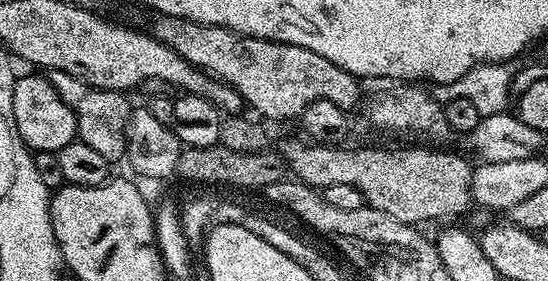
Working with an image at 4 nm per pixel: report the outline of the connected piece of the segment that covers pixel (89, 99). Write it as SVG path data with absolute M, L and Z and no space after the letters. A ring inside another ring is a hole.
M60 70L48 72L52 86L64 98L64 102L72 110L76 118L77 139L83 140L92 150L97 150L105 160L117 162L126 156L126 128L130 125L132 104L126 101L127 97L120 92L94 88L91 84L85 84L80 78L72 74L64 74Z

